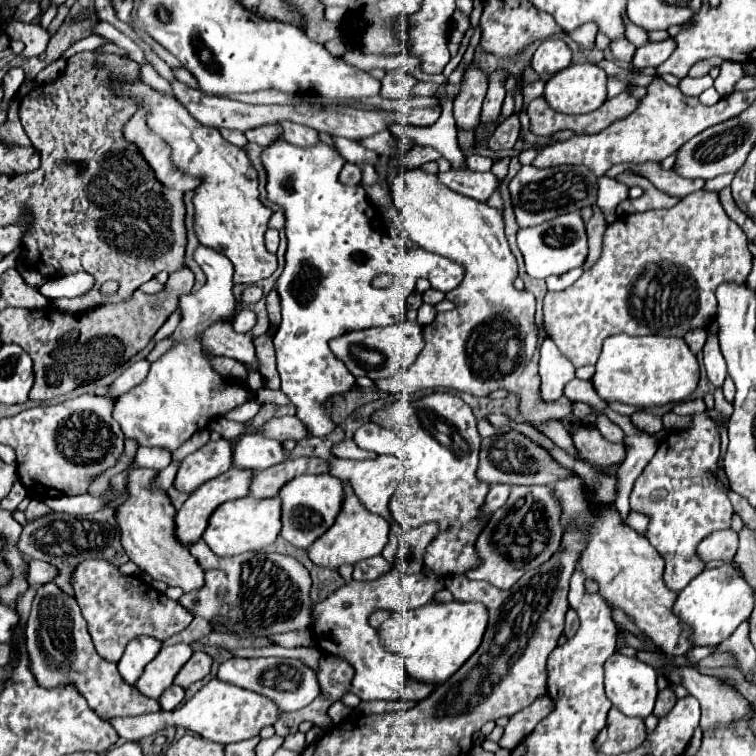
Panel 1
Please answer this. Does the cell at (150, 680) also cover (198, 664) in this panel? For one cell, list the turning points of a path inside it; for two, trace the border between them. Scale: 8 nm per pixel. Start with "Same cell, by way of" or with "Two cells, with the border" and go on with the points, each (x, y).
Two cells, with the border (173, 684), (175, 675), (179, 673), (181, 667), (183, 667), (183, 665), (187, 663), (187, 661), (193, 656), (194, 652)

